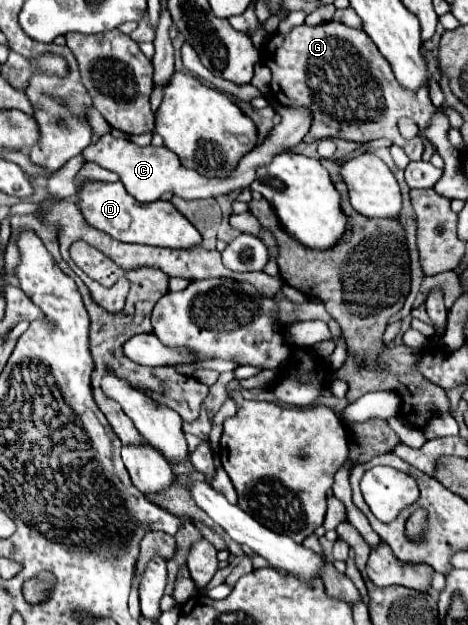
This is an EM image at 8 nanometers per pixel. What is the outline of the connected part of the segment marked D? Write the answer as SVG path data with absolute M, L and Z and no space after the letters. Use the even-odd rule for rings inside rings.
M119 181L85 183L79 191L79 207L89 225L93 225L99 231L105 231L107 235L123 243L143 243L169 249L193 249L201 245L199 231L169 201L139 203L125 191L125 187Z

